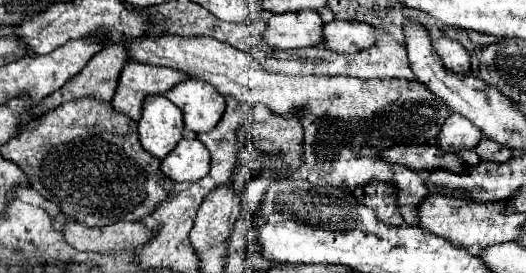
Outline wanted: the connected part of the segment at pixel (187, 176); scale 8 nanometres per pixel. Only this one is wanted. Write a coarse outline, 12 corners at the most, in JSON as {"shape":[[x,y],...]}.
{"shape":[[182,138],[162,160],[172,182],[196,182],[210,170],[198,138]]}

